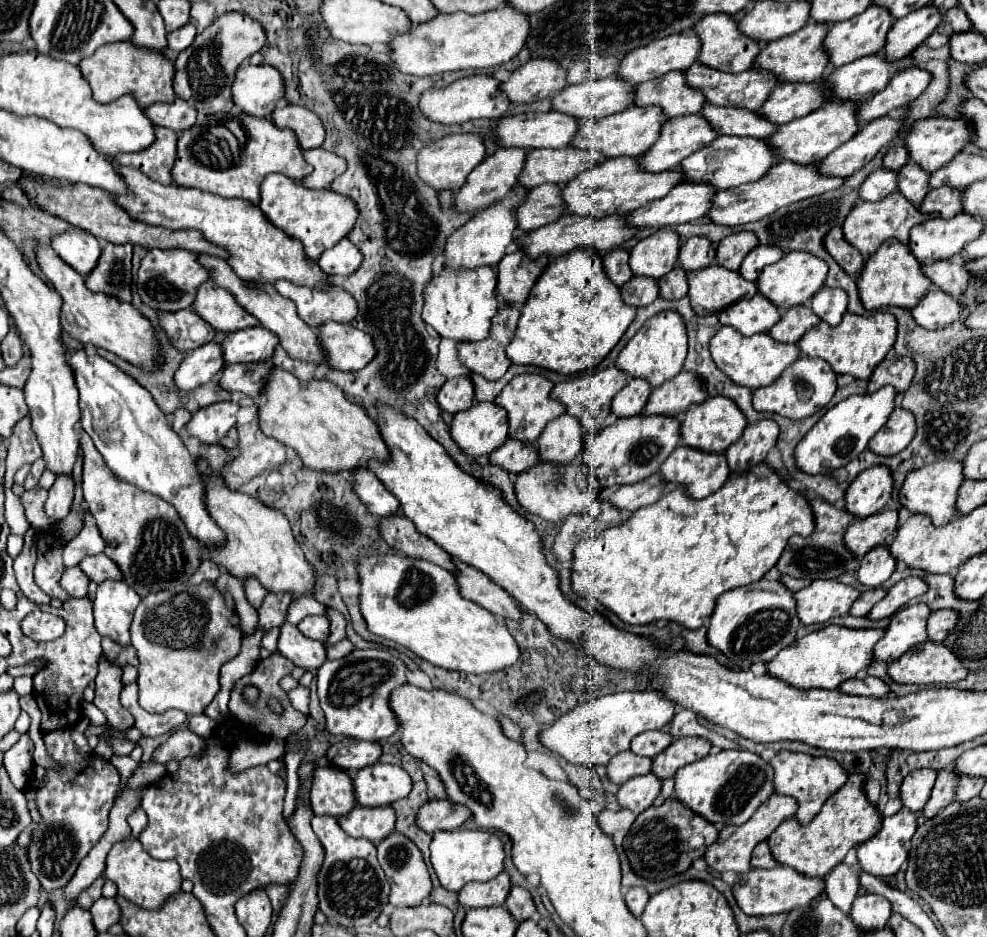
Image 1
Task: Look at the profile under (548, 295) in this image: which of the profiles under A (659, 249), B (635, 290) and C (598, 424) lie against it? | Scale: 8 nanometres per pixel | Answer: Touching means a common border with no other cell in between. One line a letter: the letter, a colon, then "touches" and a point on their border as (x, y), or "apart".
A: apart
B: touches (625, 301)
C: touches (581, 372)

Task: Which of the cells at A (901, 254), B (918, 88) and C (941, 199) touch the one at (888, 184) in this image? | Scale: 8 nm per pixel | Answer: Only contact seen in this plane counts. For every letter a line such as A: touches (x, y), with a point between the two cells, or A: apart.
A: apart
B: apart
C: apart

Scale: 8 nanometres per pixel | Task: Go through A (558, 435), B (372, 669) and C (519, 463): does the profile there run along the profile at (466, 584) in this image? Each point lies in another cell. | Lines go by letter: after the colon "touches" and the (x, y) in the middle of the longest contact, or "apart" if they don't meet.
A: apart
B: apart
C: apart

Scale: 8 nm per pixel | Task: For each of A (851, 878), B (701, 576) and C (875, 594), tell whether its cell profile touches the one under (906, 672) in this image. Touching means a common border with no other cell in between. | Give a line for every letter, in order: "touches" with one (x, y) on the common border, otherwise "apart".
A: apart
B: apart
C: apart

